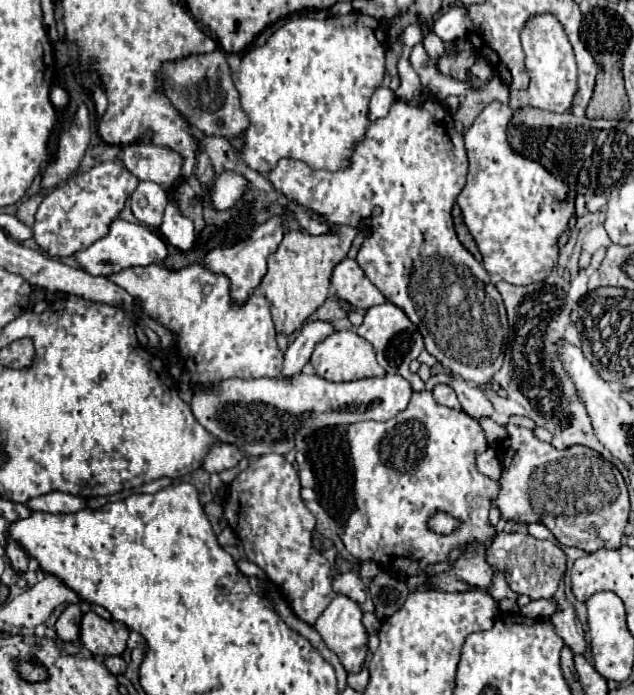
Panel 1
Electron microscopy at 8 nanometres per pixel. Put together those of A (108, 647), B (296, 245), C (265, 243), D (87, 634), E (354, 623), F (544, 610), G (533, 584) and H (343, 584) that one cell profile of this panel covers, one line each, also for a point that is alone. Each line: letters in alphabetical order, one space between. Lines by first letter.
A D
B
C
E
F
G
H

